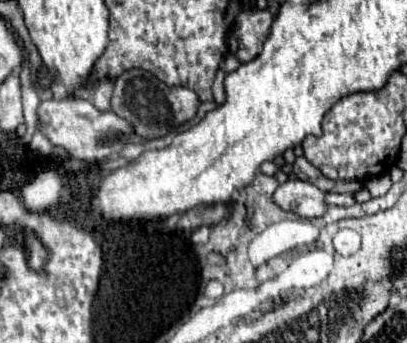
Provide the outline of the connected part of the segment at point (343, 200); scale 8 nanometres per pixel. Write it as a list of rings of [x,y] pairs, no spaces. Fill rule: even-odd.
[[[327,192],[325,194],[327,204],[335,206],[351,206],[355,202],[355,194],[339,194],[339,192]]]

